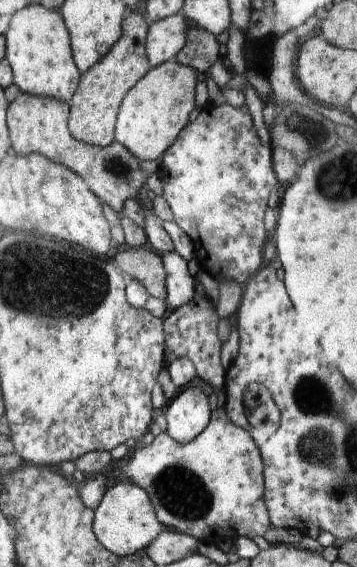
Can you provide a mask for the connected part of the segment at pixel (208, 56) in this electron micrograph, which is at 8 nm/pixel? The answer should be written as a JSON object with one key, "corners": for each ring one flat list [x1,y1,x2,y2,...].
{"corners":[[195,26,188,28,186,45,174,59,196,71,208,72,210,67,222,56,223,50,216,40,216,36,200,26]]}

